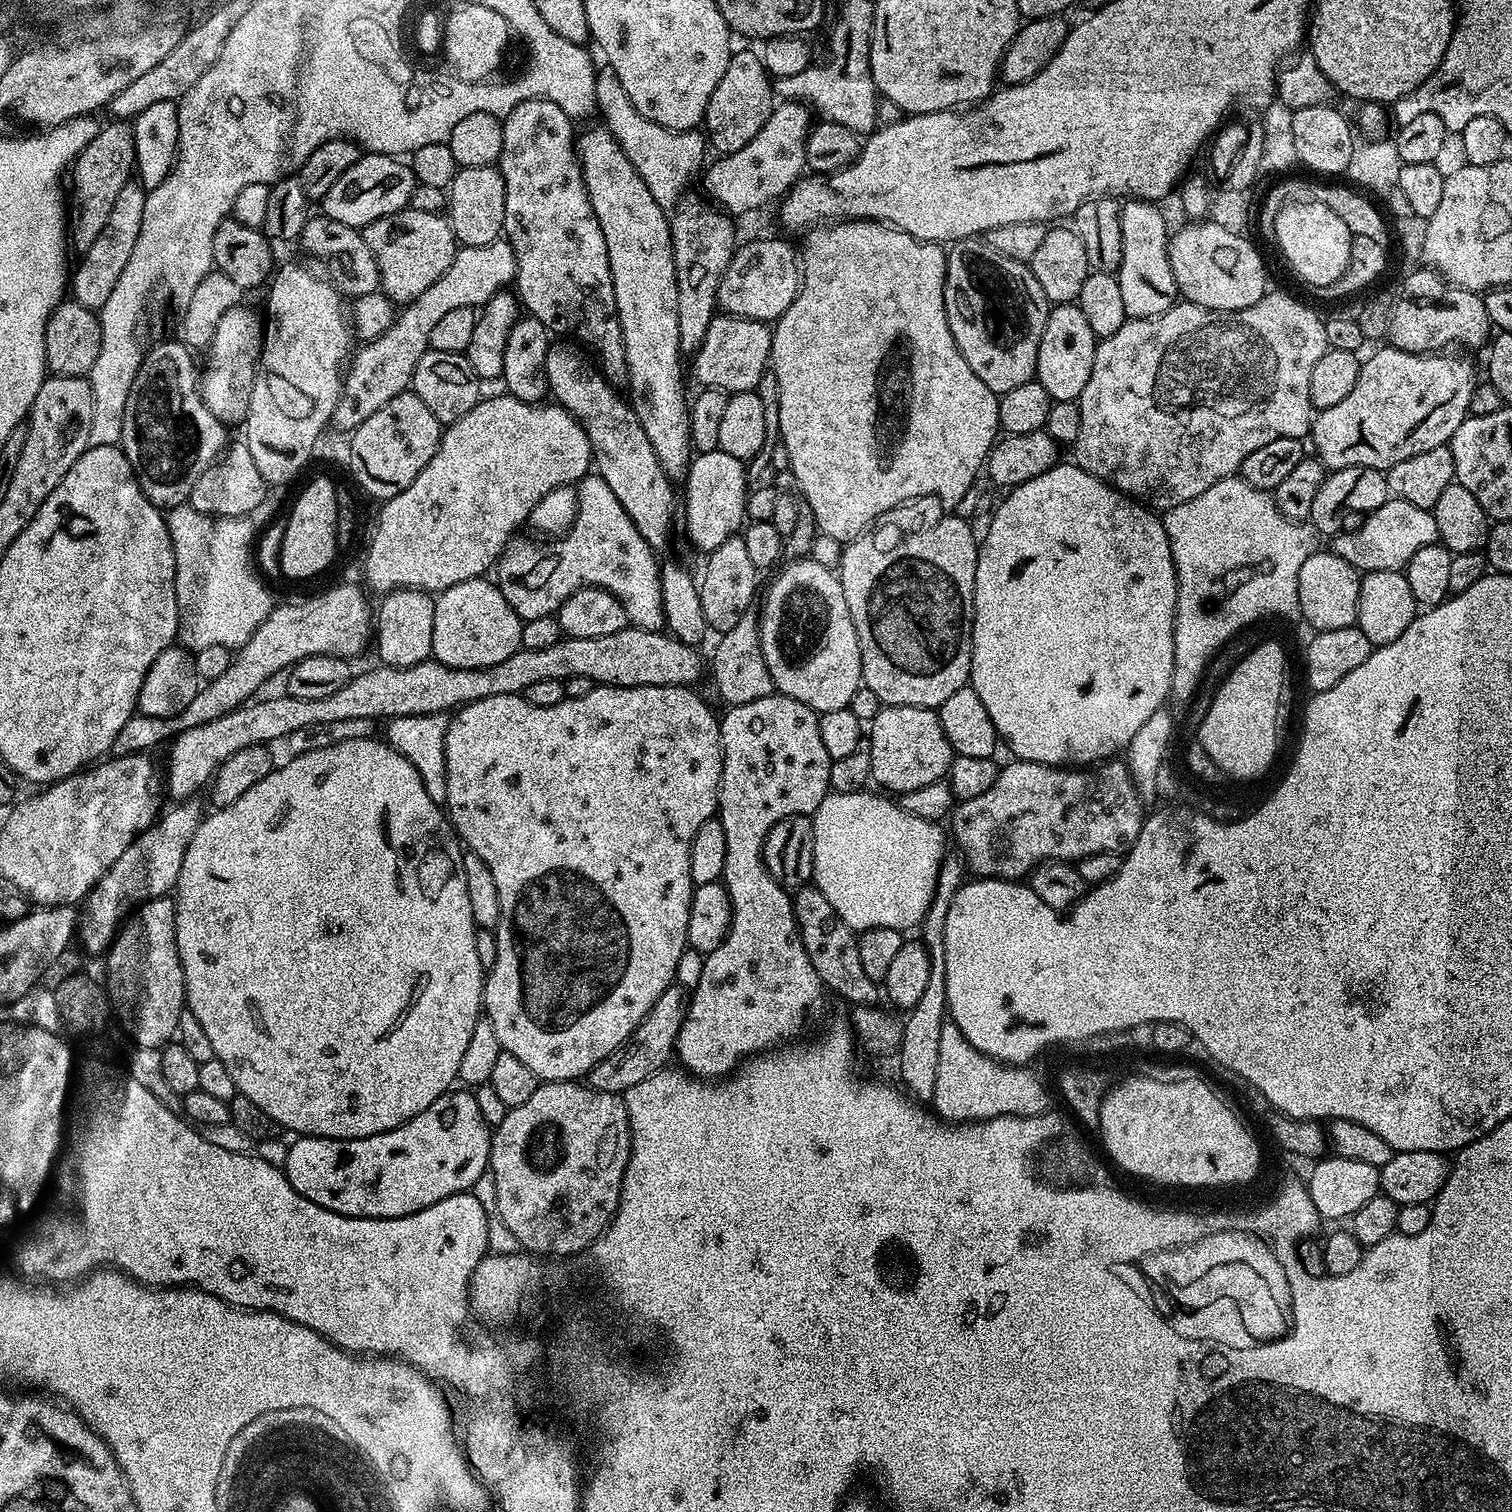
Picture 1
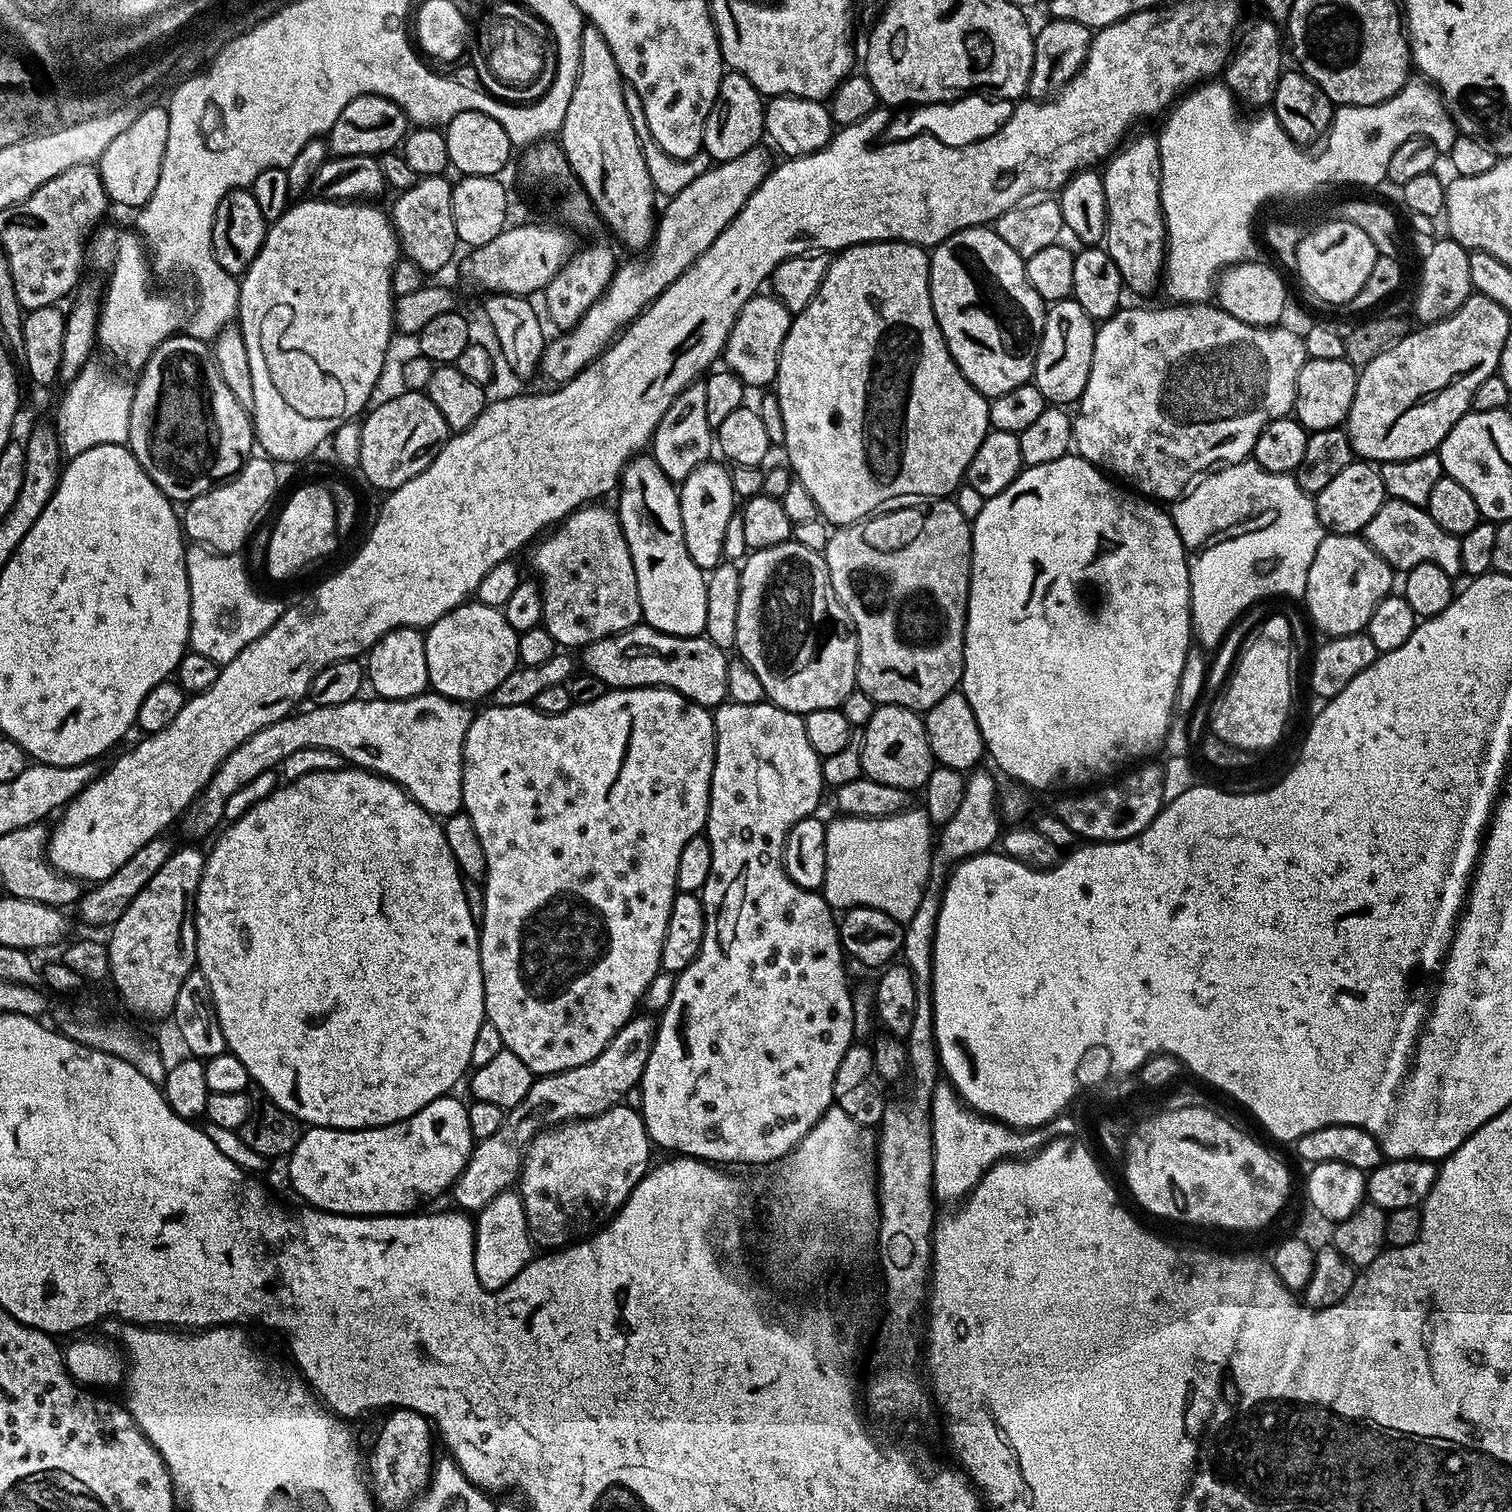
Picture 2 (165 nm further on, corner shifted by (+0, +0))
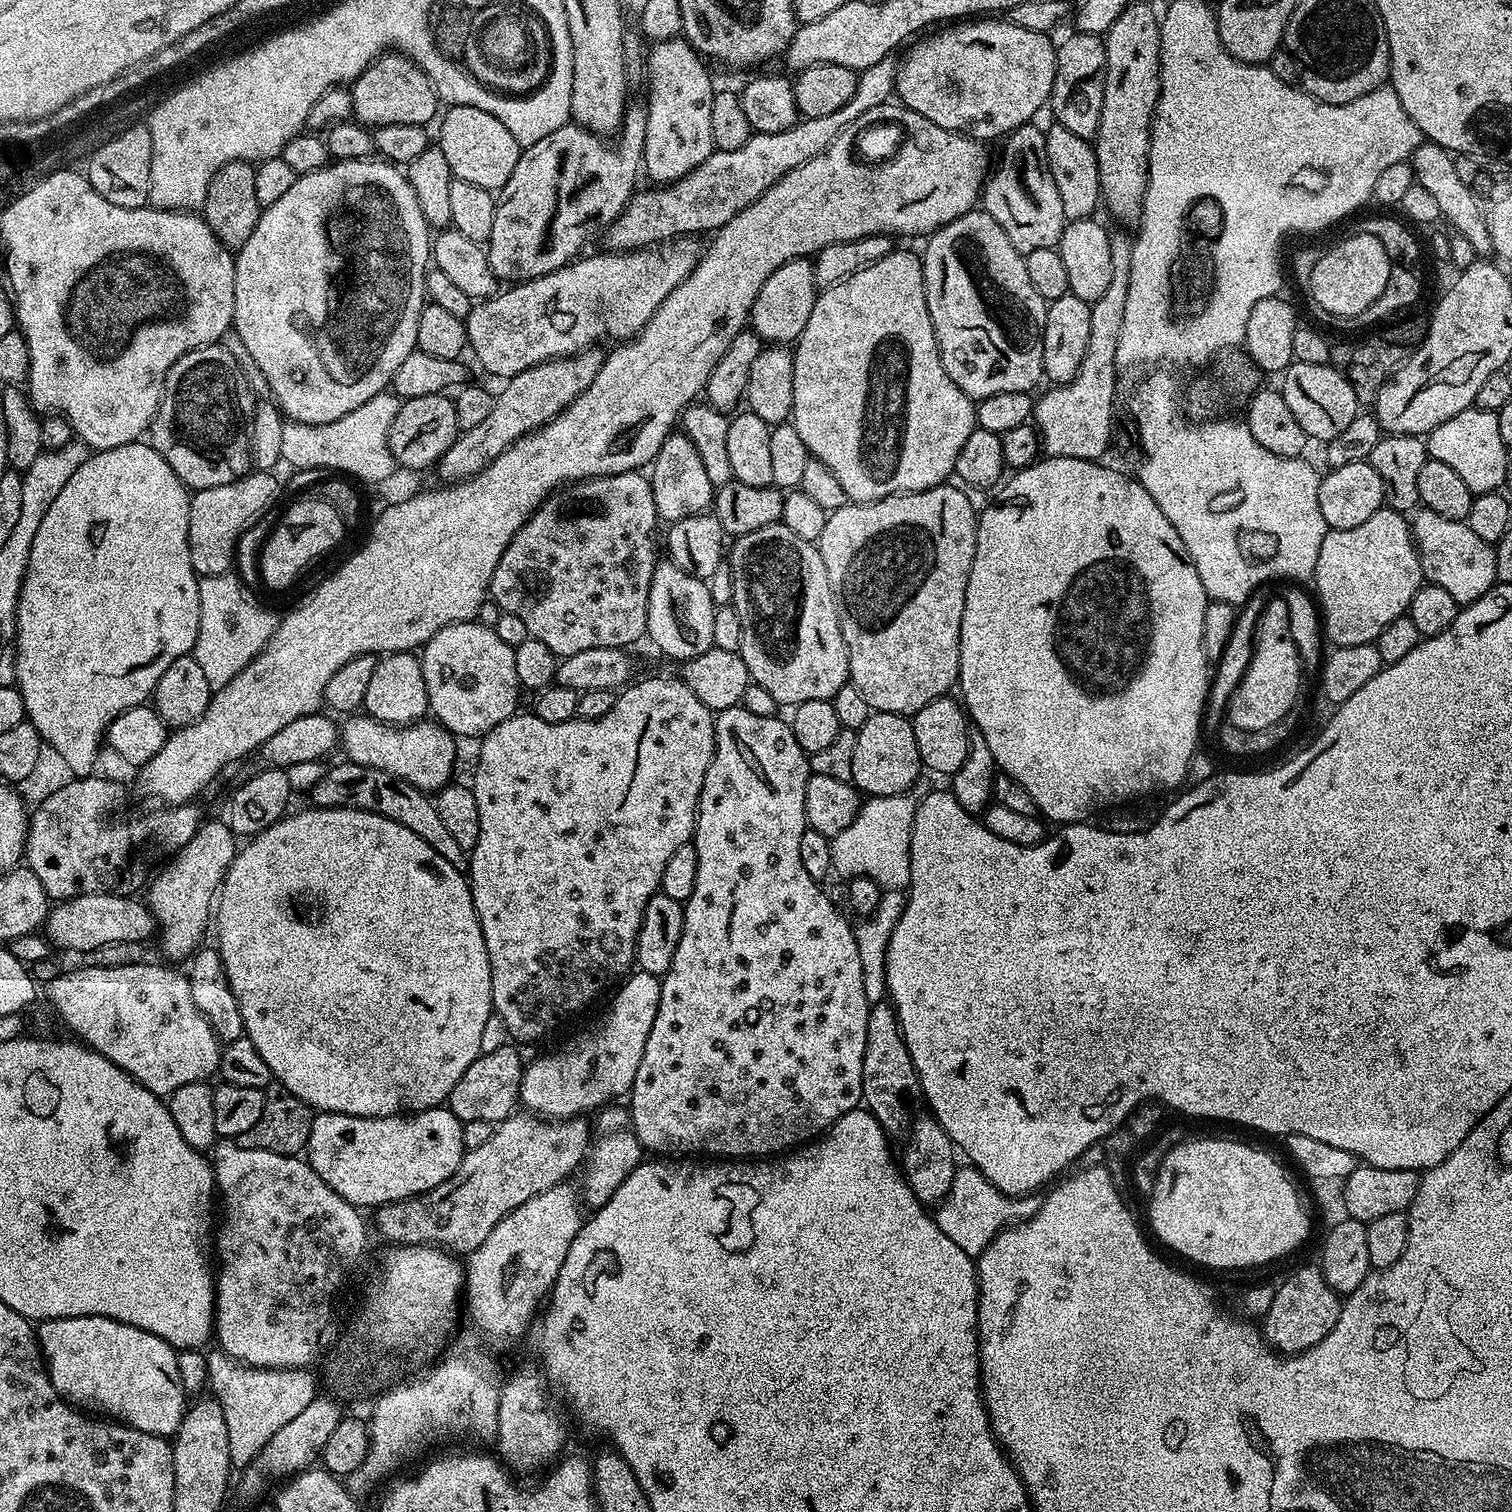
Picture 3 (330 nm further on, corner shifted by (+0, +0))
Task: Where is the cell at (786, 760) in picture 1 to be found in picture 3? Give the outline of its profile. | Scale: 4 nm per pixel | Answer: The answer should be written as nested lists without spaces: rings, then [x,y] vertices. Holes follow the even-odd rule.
[[[742,706],[727,708],[715,713],[716,721],[716,749],[710,762],[710,770],[706,770],[706,778],[702,782],[700,791],[700,805],[696,808],[696,830],[694,843],[698,854],[698,878],[694,878],[694,894],[683,901],[684,925],[682,926],[682,938],[678,942],[678,950],[674,950],[674,962],[670,962],[670,970],[660,982],[660,1001],[658,1002],[658,1014],[654,1018],[654,1026],[650,1026],[650,1038],[646,1038],[646,1050],[642,1054],[642,1062],[638,1062],[638,1074],[634,1074],[632,1091],[630,1093],[630,1128],[640,1140],[640,1145],[652,1154],[664,1154],[660,1152],[672,1152],[668,1154],[700,1154],[705,1152],[708,1158],[768,1158],[773,1154],[784,1154],[831,1128],[833,1122],[842,1118],[850,1110],[854,1110],[861,1103],[864,1091],[862,1090],[862,1066],[864,1065],[864,1051],[866,1050],[866,1026],[868,1025],[869,1002],[866,998],[866,990],[862,987],[862,961],[858,958],[858,942],[853,925],[848,925],[848,920],[836,909],[836,904],[820,889],[821,885],[810,874],[806,874],[802,866],[802,834],[808,827],[806,810],[806,782],[810,775],[808,767],[809,753],[798,746],[798,738],[794,738],[794,730],[787,719],[780,720],[779,715],[763,716],[762,714],[750,714]]]

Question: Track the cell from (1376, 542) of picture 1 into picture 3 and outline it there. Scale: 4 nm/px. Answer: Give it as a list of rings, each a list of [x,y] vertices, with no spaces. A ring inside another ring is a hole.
[[[1421,507],[1411,517],[1410,527],[1425,581],[1450,590],[1450,598],[1454,598],[1456,605],[1472,604],[1497,583],[1495,547],[1478,538],[1465,521],[1442,518],[1442,514]]]

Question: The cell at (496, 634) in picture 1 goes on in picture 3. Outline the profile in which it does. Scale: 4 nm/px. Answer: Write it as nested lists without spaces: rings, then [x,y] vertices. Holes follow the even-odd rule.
[[[463,620],[461,624],[448,624],[422,645],[419,658],[422,674],[426,678],[426,694],[431,715],[453,736],[483,738],[490,730],[494,730],[494,726],[517,715],[519,708],[516,707],[520,704],[522,689],[518,682],[518,670],[514,666],[514,648],[506,646],[506,642],[498,638],[495,627],[471,620]]]

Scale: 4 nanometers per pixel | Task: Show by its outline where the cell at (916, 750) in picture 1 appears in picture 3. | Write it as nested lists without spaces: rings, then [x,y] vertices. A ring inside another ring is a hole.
[[[873,711],[864,725],[856,729],[851,783],[861,793],[869,797],[899,796],[901,792],[909,791],[921,779],[920,772],[922,773],[922,765],[918,742],[914,742],[914,730],[909,717],[893,712]]]

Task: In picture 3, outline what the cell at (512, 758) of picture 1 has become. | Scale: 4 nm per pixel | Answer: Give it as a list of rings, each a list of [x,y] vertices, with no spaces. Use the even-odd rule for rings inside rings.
[[[652,676],[649,680],[638,680],[629,683],[617,695],[612,709],[597,720],[577,718],[570,722],[542,722],[542,718],[534,714],[517,714],[494,726],[494,730],[479,741],[480,757],[476,760],[476,773],[470,779],[474,802],[478,802],[478,842],[470,853],[470,887],[490,958],[492,1010],[502,1018],[502,1022],[506,1022],[509,1037],[521,1045],[532,1044],[547,1032],[554,1031],[556,1012],[568,1016],[571,1012],[590,1007],[603,994],[604,984],[611,980],[619,981],[633,971],[636,939],[646,902],[660,891],[666,861],[672,857],[674,850],[678,850],[678,846],[693,839],[696,830],[696,808],[700,805],[702,782],[706,778],[706,770],[710,770],[716,749],[714,713],[698,702],[694,690],[687,688],[679,678],[667,680],[664,676]]]

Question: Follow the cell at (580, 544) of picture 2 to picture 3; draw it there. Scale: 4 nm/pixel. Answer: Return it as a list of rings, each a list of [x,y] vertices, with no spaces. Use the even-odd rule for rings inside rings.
[[[639,471],[623,472],[613,476],[599,476],[593,480],[578,480],[575,484],[567,485],[548,496],[536,508],[532,516],[514,534],[510,546],[502,554],[498,566],[494,570],[490,599],[500,607],[502,612],[515,614],[526,625],[529,637],[550,646],[550,650],[558,658],[578,654],[581,650],[598,650],[599,648],[623,648],[643,637],[648,631],[648,603],[650,602],[650,578],[658,563],[656,556],[656,524],[658,517],[654,506],[652,485],[647,475]]]

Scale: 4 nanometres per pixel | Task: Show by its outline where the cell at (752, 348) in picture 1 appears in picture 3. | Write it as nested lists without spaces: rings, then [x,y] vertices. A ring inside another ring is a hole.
[[[808,258],[787,260],[766,282],[762,282],[762,290],[754,298],[750,317],[751,331],[760,337],[768,346],[791,345],[806,330],[806,321],[810,318],[810,310],[814,310],[814,302],[818,289],[814,282],[813,261]]]

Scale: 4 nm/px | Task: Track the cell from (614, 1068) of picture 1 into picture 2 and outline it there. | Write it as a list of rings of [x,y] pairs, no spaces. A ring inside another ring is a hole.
[[[633,1015],[632,1019],[626,1022],[626,1026],[622,1026],[622,1030],[618,1030],[618,1034],[614,1034],[614,1038],[608,1043],[606,1050],[602,1050],[602,1054],[598,1054],[598,1058],[586,1062],[586,1066],[574,1066],[574,1070],[562,1070],[549,1076],[536,1076],[533,1079],[526,1098],[522,1098],[522,1102],[518,1102],[518,1106],[505,1111],[502,1126],[498,1126],[496,1133],[490,1138],[479,1141],[473,1147],[462,1174],[450,1189],[450,1197],[452,1196],[453,1202],[456,1203],[453,1205],[457,1209],[468,1214],[481,1212],[498,1193],[509,1191],[519,1181],[525,1151],[538,1133],[554,1128],[558,1124],[567,1124],[569,1120],[585,1120],[602,1114],[613,1108],[615,1104],[621,1103],[625,1099],[624,1095],[631,1088],[633,1091],[639,1085],[642,1070],[646,1070],[646,1058],[650,1058],[650,1050],[654,1046],[657,1025],[657,1021],[653,1017],[651,1020],[648,1016],[640,1015]]]

